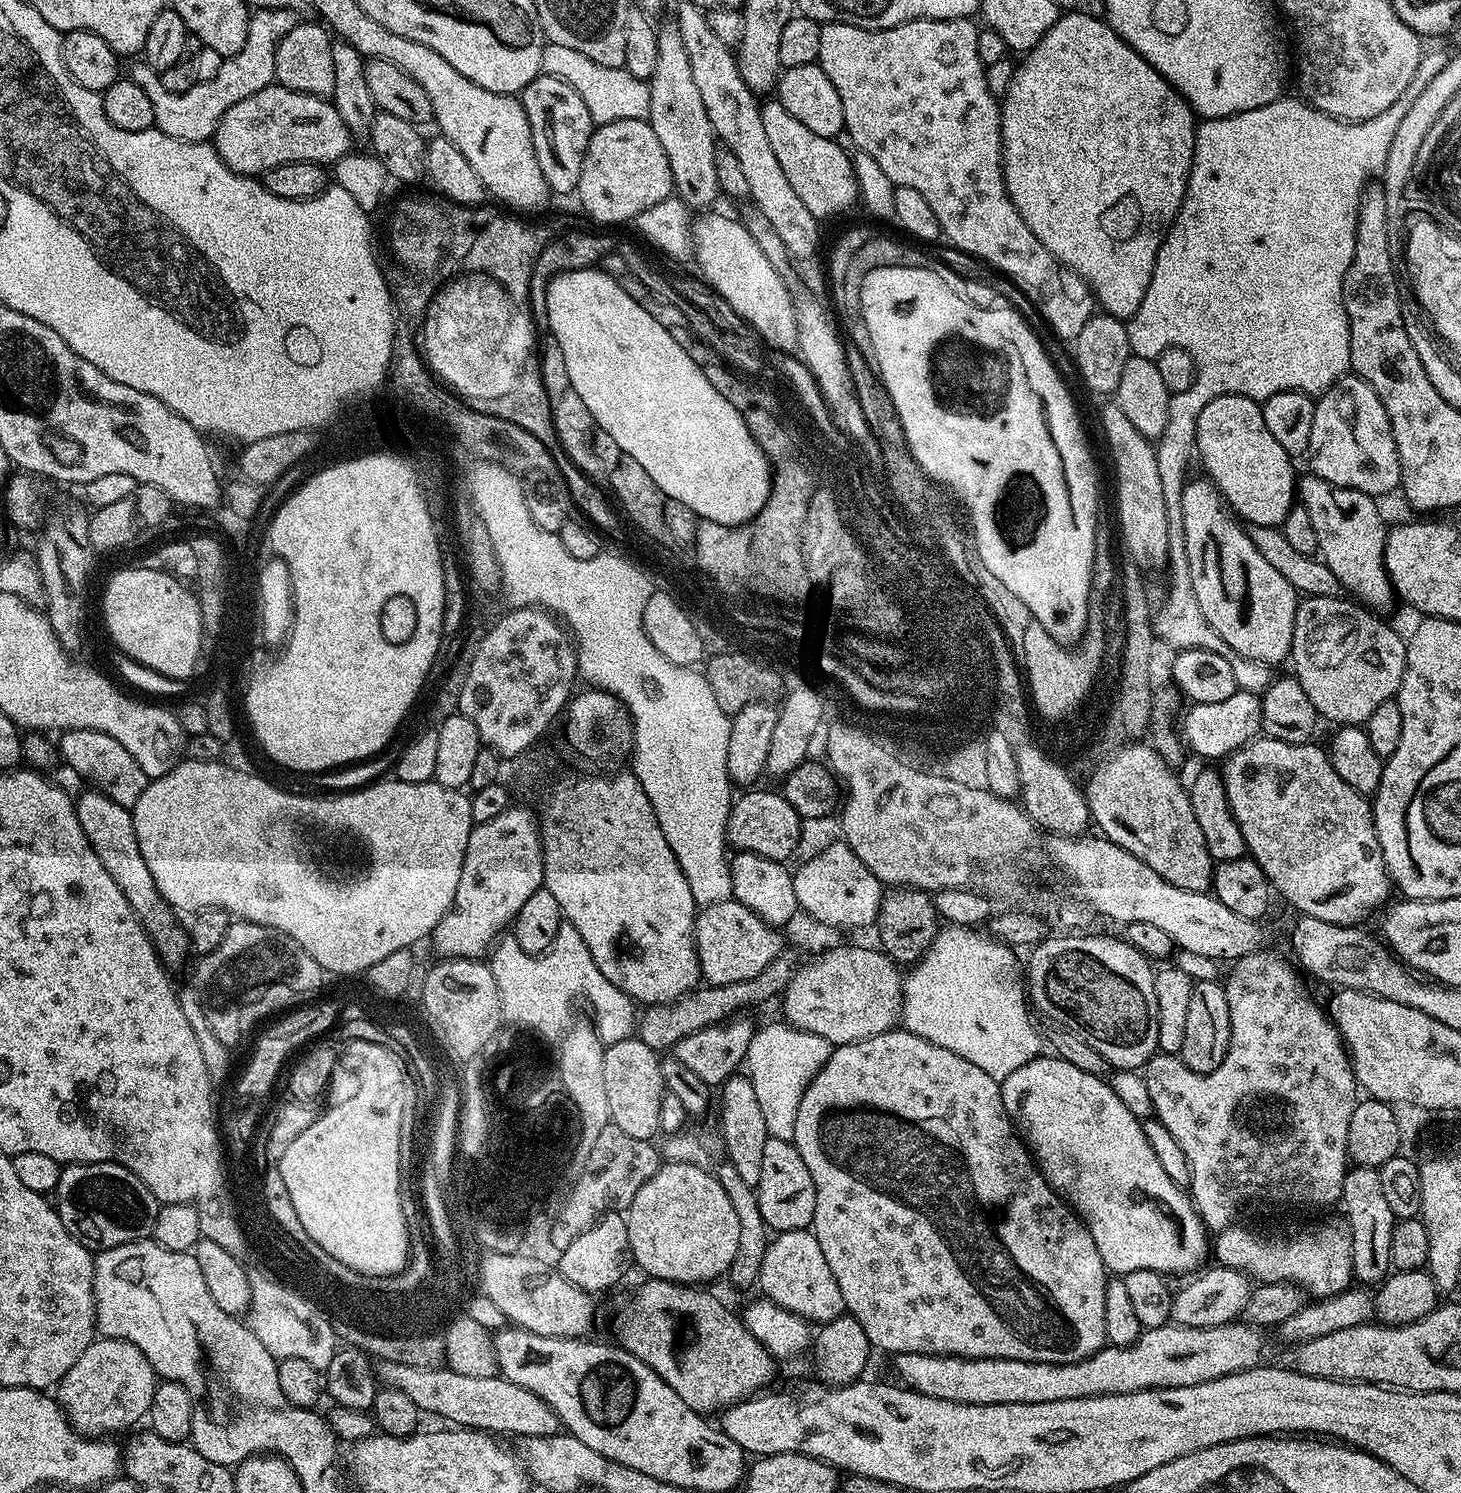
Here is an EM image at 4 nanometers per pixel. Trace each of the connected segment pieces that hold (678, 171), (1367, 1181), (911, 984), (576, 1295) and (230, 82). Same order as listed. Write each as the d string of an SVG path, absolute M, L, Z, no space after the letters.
M660 30L657 31L656 38L658 63L654 65L654 74L648 81L650 110L647 121L652 125L654 134L658 134L658 142L662 142L662 150L666 150L666 158L670 162L672 183L680 199L688 205L689 209L708 210L715 205L712 203L715 202L716 196L721 195L718 170L714 166L718 137L712 131L710 118L706 114L706 106L702 106L702 98L698 95L698 85L694 83L694 70L690 70L690 58L686 58L686 46L682 43L682 34L675 30L669 30L669 32Z
M1349 1167L1344 1175L1344 1185L1340 1195L1343 1215L1350 1226L1350 1234L1354 1238L1354 1270L1353 1277L1368 1286L1376 1286L1389 1275L1392 1268L1390 1258L1390 1240L1397 1219L1392 1215L1390 1202L1382 1191L1382 1178L1374 1168Z
M972 926L941 927L928 952L911 965L903 977L903 1031L913 1032L928 1042L934 1042L936 1046L953 1051L958 1058L974 1062L974 1066L986 1070L990 1078L1001 1082L1014 1074L1018 1066L1026 1066L1026 1062L1041 1055L1042 1048L1040 1036L1032 1025L1033 1013L1022 983L1022 968L1016 965L1015 954L1009 945L1001 943L987 931Z
M493 1250L479 1261L478 1288L498 1306L508 1322L543 1336L574 1336L584 1338L596 1316L593 1293L583 1292L566 1282L555 1267L532 1256L507 1256L504 1250Z
M266 8L255 11L249 17L246 42L238 54L234 57L225 57L214 78L197 81L196 85L182 94L174 94L173 91L166 90L159 73L143 62L137 62L131 68L128 78L136 86L141 86L150 102L154 104L154 126L160 132L175 140L203 143L215 135L217 124L227 110L275 81L274 58L277 42L299 22L299 13L288 8Z

